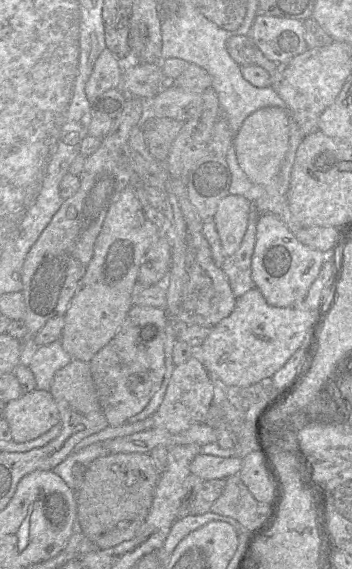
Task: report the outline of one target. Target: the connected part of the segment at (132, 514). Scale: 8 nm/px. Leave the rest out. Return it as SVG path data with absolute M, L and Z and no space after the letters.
M107 454L94 460L77 491L77 520L83 533L99 549L134 538L147 517L159 476L149 454Z

